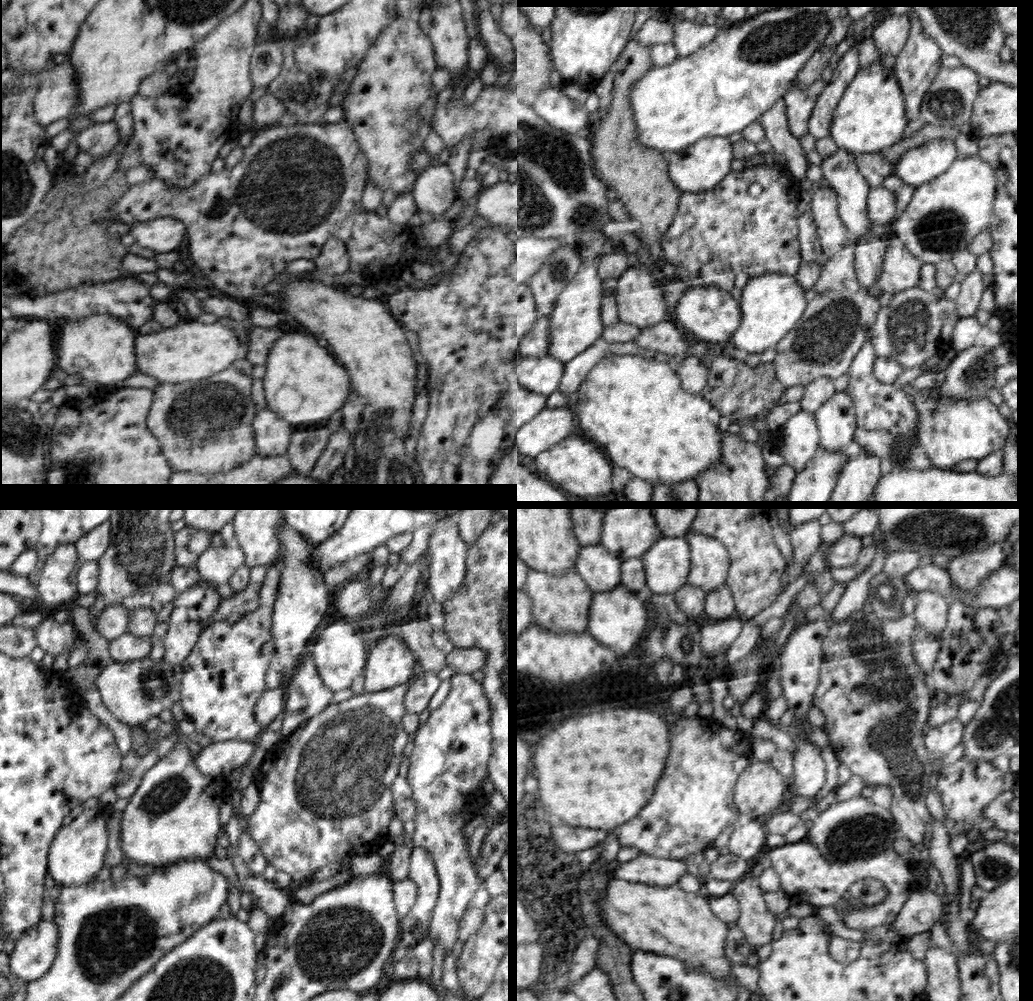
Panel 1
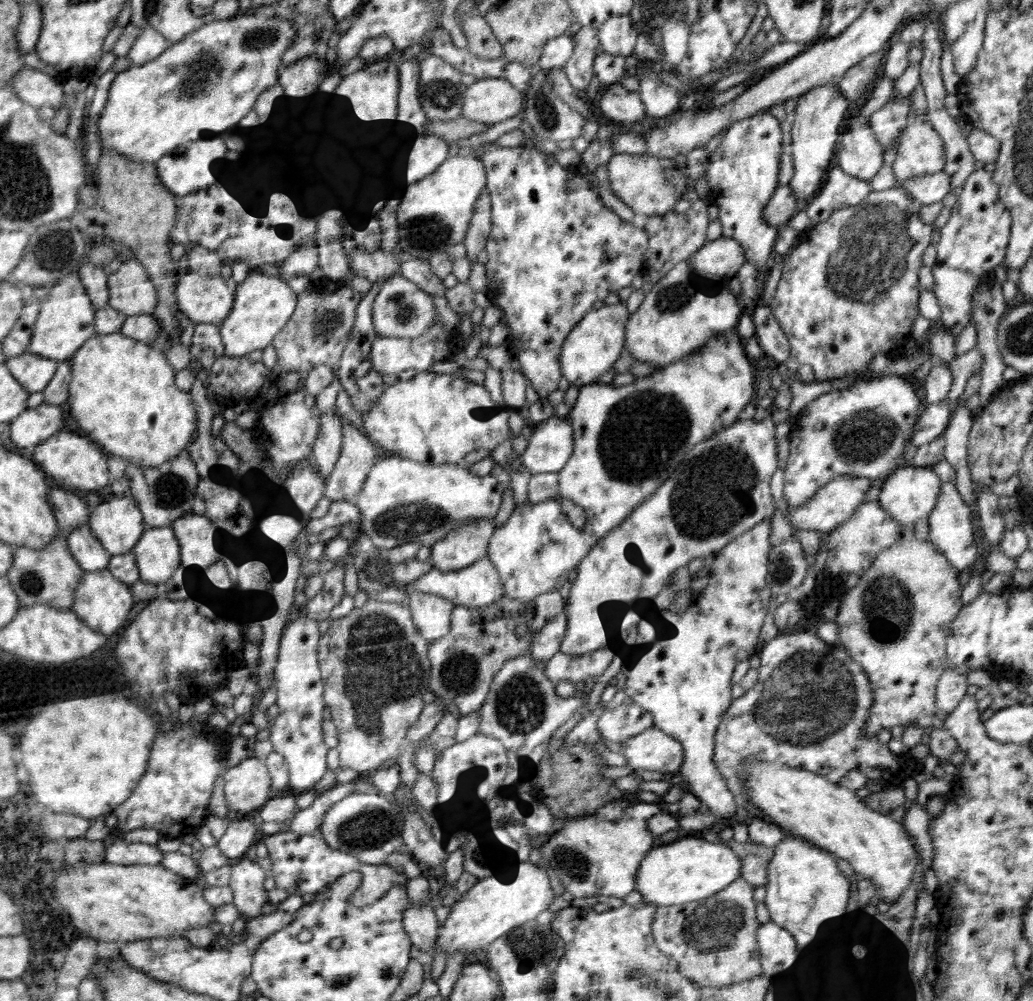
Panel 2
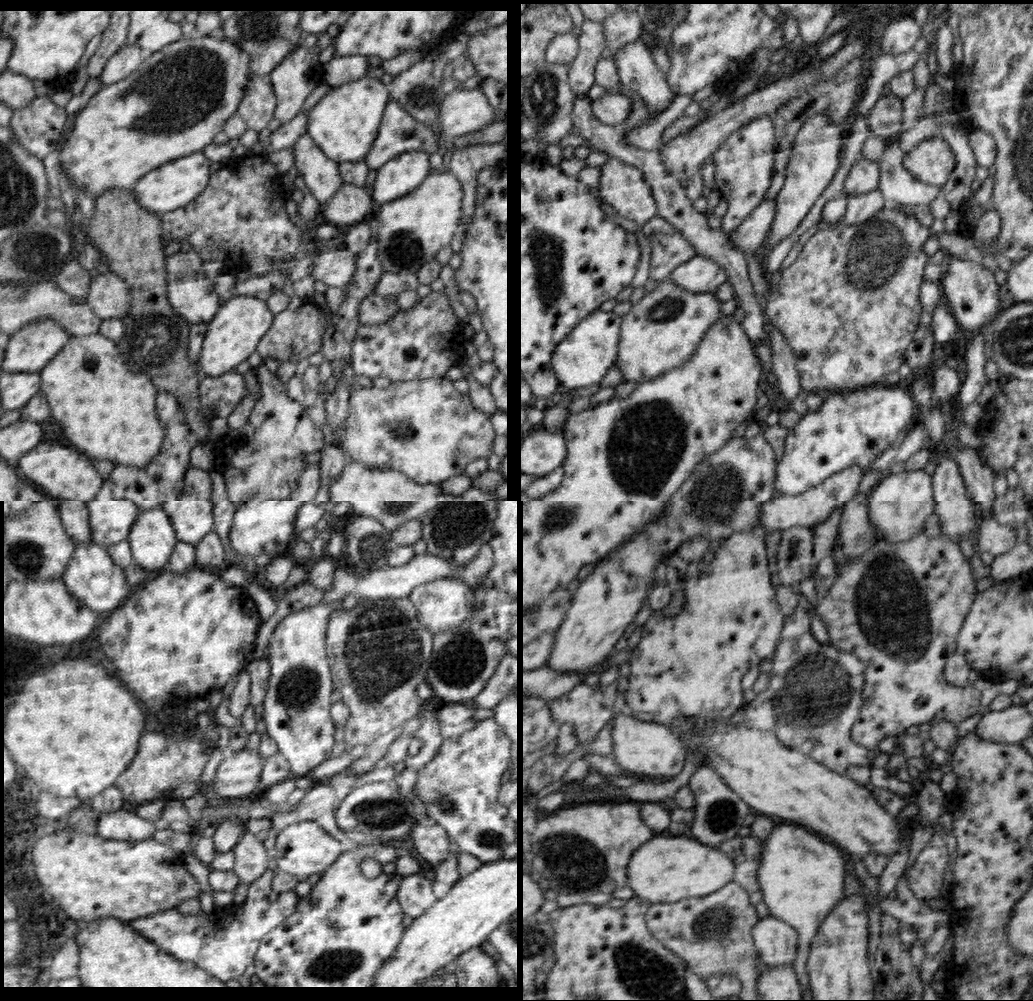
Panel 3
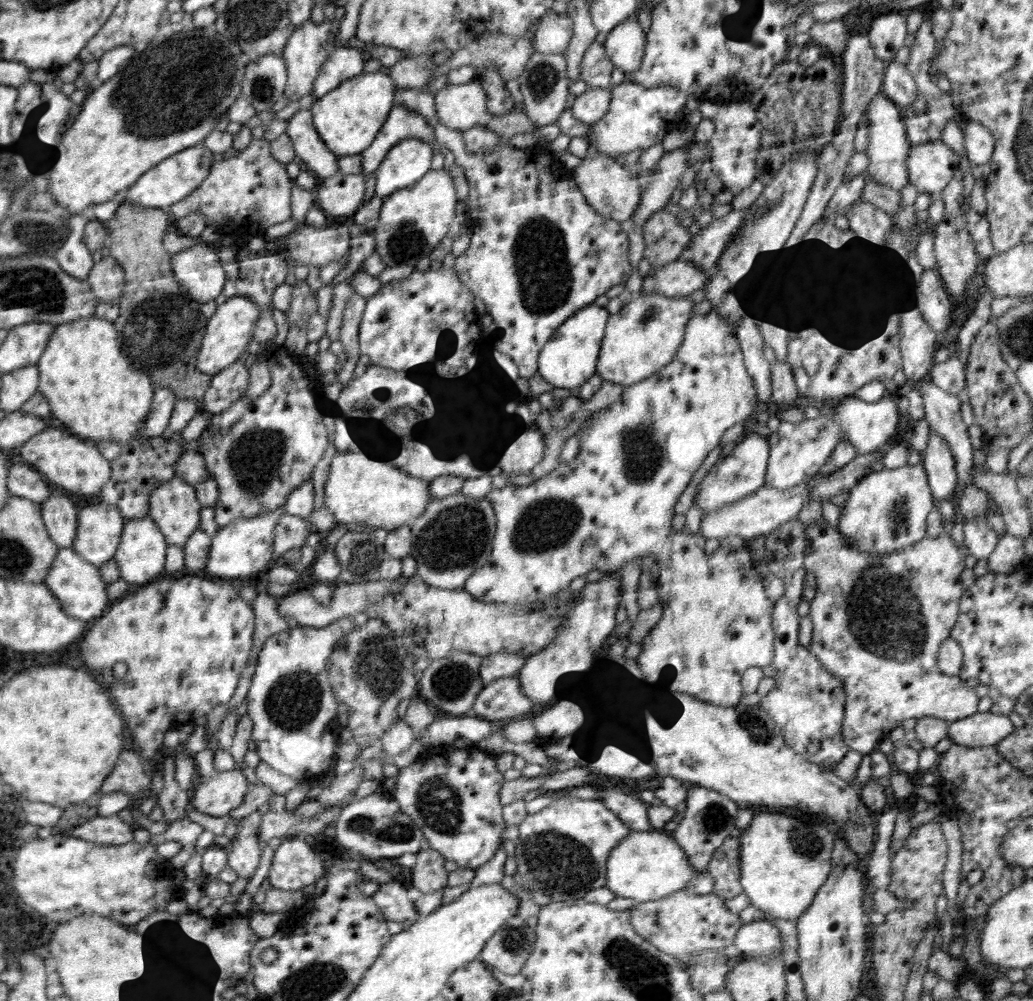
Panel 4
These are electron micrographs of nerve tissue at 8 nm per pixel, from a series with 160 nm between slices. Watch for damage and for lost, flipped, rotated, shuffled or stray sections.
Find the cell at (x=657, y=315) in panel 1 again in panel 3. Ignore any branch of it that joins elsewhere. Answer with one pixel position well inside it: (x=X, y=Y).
(x=109, y=296)

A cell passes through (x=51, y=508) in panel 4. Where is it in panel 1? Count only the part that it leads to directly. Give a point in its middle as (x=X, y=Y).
(x=603, y=570)

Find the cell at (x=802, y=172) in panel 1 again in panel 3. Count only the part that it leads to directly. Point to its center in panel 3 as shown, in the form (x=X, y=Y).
(x=257, y=110)

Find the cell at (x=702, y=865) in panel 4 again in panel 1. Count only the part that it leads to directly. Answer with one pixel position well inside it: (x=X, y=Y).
(x=179, y=135)

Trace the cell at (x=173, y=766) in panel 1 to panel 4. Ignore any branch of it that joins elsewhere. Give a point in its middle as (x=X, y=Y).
(x=641, y=339)

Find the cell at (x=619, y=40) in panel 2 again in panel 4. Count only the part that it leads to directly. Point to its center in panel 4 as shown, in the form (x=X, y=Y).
(x=617, y=0)

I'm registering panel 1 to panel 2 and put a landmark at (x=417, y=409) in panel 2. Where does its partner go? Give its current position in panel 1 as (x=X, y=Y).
(x=917, y=416)

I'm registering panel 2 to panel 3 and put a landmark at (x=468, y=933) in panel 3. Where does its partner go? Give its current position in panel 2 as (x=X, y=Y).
(x=464, y=948)

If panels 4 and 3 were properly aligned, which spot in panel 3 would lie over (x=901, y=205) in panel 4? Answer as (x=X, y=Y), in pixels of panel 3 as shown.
(x=905, y=209)

